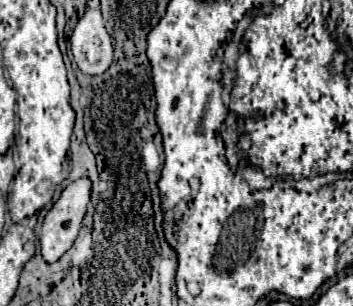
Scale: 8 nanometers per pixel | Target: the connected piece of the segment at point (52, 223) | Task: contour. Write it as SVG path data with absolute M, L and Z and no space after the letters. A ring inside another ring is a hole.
M80 178L62 190L58 202L48 210L42 230L40 246L42 258L52 264L74 244L82 218L90 202L90 180Z

